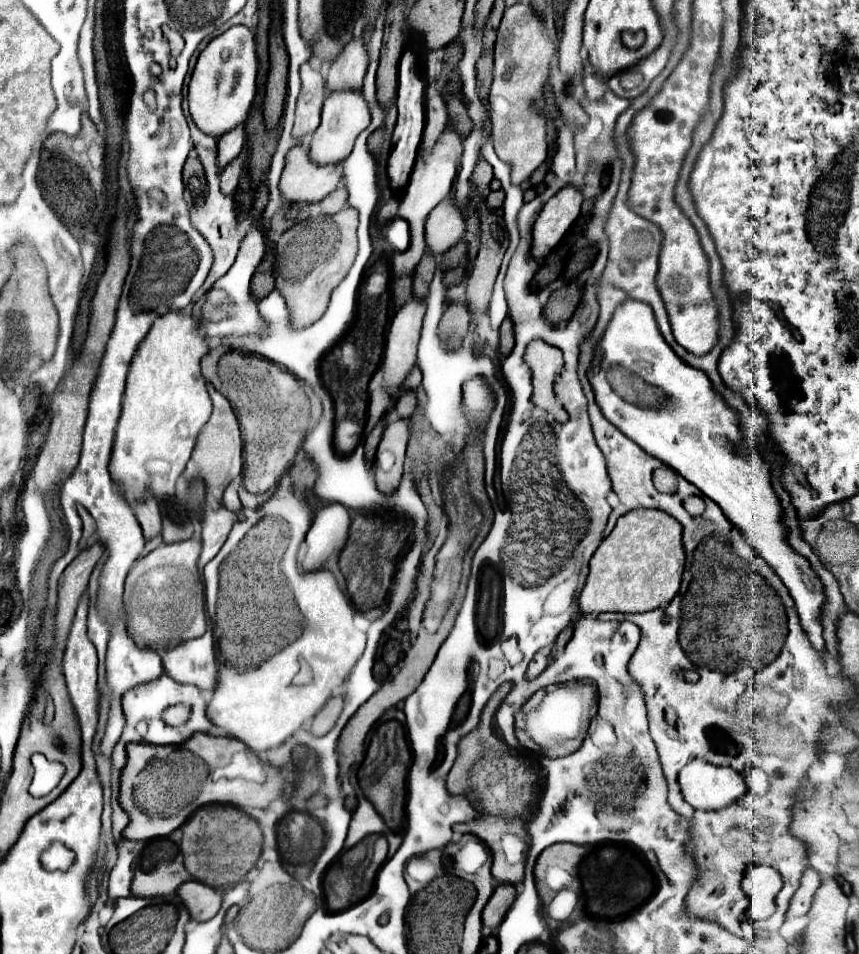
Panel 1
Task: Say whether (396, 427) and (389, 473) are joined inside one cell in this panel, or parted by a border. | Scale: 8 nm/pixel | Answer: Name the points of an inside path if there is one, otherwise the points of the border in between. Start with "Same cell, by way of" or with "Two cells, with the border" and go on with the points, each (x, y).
Same cell, by way of (397, 468)

